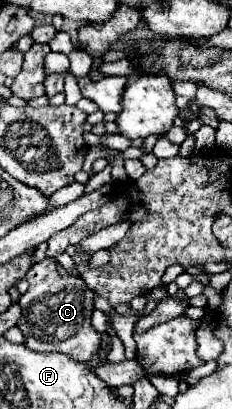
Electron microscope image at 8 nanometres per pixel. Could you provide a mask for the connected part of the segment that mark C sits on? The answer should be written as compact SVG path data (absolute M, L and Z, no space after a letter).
M48 257L28 269L26 281L30 287L18 301L22 307L18 327L26 337L24 345L40 353L58 351L74 357L76 361L90 361L100 349L100 333L90 325L90 315L94 311L94 291L86 287L82 277L66 273L56 259Z

